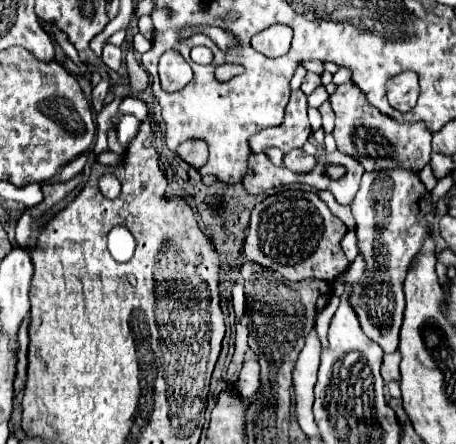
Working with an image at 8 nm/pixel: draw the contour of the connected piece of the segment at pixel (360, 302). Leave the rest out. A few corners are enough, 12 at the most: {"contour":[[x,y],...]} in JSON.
{"contour":[[366,172],[352,200],[362,332],[398,348],[402,282],[426,240],[414,172]]}

